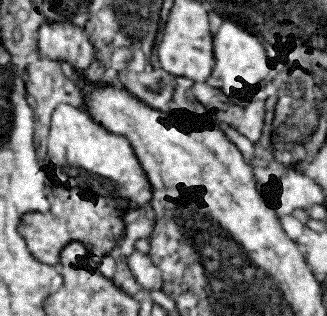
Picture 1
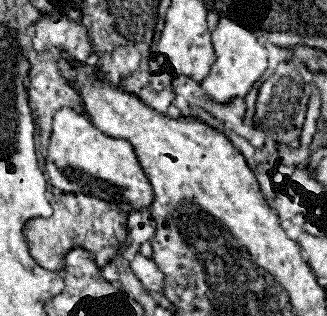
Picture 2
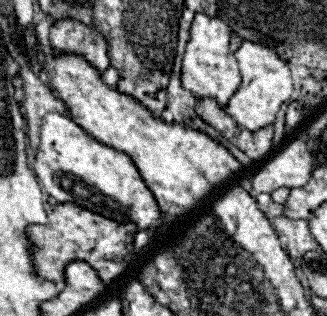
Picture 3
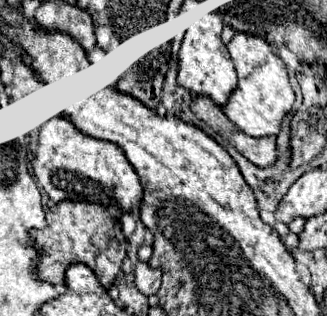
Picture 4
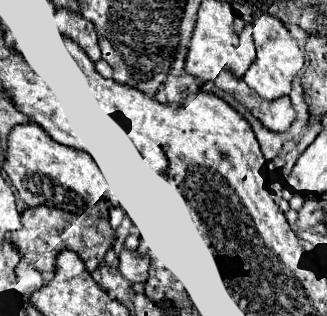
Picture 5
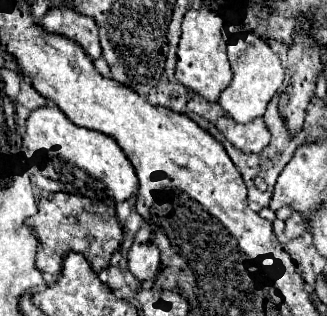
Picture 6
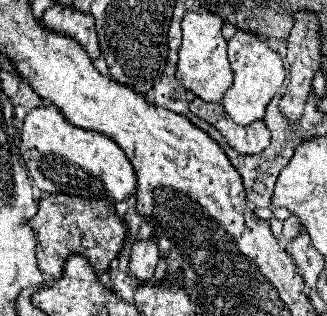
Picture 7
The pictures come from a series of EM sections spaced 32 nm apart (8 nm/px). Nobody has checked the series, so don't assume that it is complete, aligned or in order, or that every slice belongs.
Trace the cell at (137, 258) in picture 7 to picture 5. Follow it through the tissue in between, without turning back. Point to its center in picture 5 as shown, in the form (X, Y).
(134, 269)

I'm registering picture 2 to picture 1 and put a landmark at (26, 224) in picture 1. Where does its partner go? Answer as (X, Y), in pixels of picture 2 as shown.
(29, 228)

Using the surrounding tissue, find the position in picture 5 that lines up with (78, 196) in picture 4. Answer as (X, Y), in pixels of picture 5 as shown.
(54, 202)

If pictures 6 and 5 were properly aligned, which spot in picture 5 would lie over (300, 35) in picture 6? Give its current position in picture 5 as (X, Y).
(316, 21)

